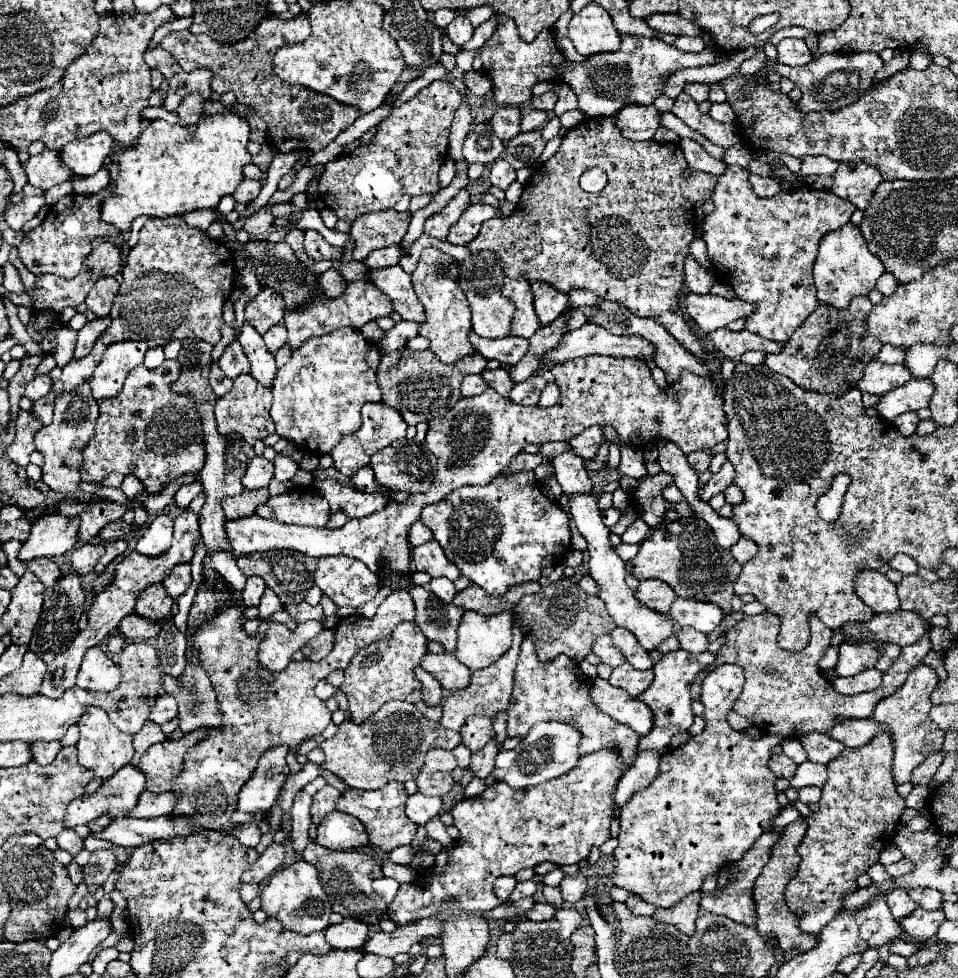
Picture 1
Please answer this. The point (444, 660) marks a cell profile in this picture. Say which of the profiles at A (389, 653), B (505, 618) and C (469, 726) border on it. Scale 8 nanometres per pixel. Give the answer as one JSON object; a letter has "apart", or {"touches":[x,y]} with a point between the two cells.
{"A":{"touches":[422,655]},"B":{"touches":[461,663]},"C":"apart"}

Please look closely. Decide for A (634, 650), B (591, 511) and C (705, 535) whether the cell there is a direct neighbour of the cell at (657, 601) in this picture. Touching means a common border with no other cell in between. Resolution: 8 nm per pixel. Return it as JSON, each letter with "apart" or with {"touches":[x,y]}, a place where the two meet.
{"A":"apart","B":{"touches":[648,605]},"C":{"touches":[663,581]}}

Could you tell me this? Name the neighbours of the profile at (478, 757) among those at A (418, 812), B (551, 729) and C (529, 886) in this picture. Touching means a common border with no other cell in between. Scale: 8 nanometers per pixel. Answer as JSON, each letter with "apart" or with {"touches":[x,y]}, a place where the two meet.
{"A":"apart","B":{"touches":[495,760]},"C":"apart"}

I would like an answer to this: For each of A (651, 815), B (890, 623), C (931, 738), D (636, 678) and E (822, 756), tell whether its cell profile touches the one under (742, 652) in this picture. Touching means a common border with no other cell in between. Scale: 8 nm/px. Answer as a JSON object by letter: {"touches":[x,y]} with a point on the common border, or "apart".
{"A":{"touches":[743,675]},"B":{"touches":[915,642]},"C":{"touches":[895,690]},"D":"apart","E":{"touches":[815,732]}}

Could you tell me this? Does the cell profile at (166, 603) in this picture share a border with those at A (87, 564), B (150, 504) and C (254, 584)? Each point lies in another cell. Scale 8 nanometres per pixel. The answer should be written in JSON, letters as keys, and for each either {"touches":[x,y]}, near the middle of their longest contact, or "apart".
{"A":"apart","B":"apart","C":"apart"}

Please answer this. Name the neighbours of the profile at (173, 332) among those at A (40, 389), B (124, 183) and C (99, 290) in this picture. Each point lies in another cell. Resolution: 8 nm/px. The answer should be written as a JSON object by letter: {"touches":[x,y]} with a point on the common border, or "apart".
{"A":{"touches":[47,394]},"B":{"touches":[166,217]},"C":{"touches":[113,299]}}

